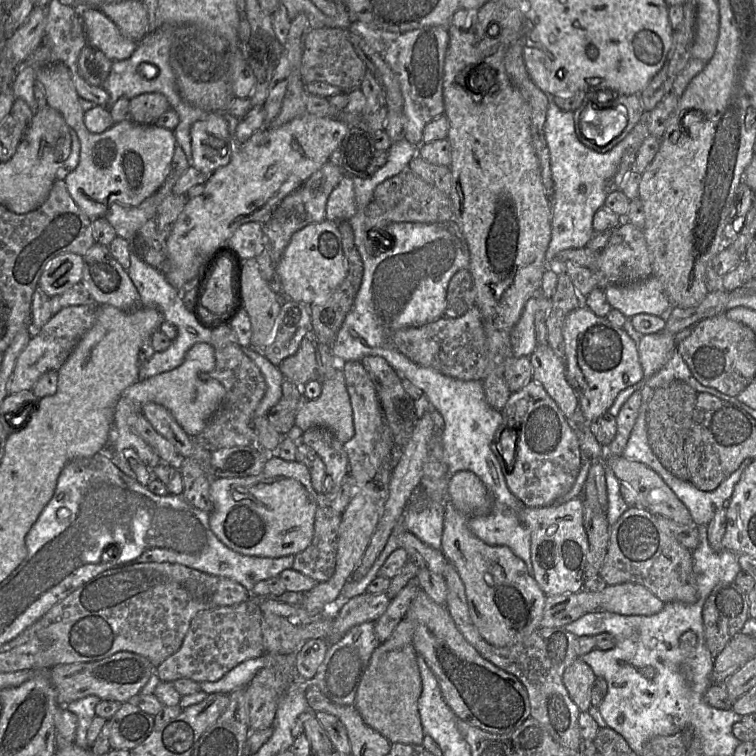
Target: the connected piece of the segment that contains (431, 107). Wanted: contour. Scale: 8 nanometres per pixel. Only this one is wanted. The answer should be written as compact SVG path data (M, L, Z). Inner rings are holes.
M353 21L348 30L360 35L382 56L396 75L404 99L404 138L419 147L426 125L445 112L443 77L445 54L449 43L447 28L427 26L395 33L373 28L361 21Z

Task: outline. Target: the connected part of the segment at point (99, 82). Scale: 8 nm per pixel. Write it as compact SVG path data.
M87 45L77 61L79 75L89 84L102 87L109 76L113 60L102 51Z

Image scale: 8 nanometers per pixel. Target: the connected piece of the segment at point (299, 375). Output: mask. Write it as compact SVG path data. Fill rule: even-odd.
M312 336L304 337L297 352L285 358L278 367L286 379L299 387L317 378L315 341Z

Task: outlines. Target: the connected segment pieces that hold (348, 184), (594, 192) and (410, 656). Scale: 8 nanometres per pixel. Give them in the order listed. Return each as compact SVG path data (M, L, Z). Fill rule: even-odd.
M346 174L330 193L326 204L326 220L349 221L357 212L353 180Z
M550 99L544 122L544 135L549 150L550 169L554 183L554 195L551 198L551 240L546 251L546 260L552 261L557 253L571 248L583 248L594 234L592 227L593 216L604 206L607 195L612 187L612 180L618 171L623 154L639 136L638 131L645 122L636 124L636 129L626 135L618 144L607 152L597 152L585 146L577 137L574 128L574 111L560 109Z
M403 618L389 638L373 651L360 680L354 706L363 721L391 744L422 745L425 733L418 711L422 682L413 646L414 626Z

